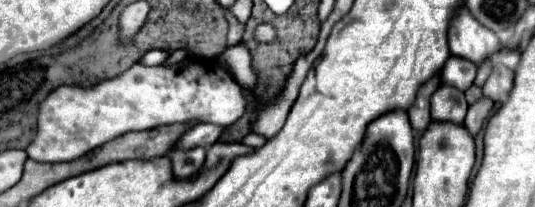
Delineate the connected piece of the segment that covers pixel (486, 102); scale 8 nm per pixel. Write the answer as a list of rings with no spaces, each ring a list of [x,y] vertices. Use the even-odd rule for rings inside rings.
[[[482,96],[480,100],[476,100],[474,104],[470,104],[470,108],[468,108],[468,114],[466,114],[466,128],[476,136],[476,132],[480,130],[480,126],[482,126],[482,122],[490,116],[490,110],[494,108],[494,102],[490,100],[490,98],[486,98],[486,96]]]

